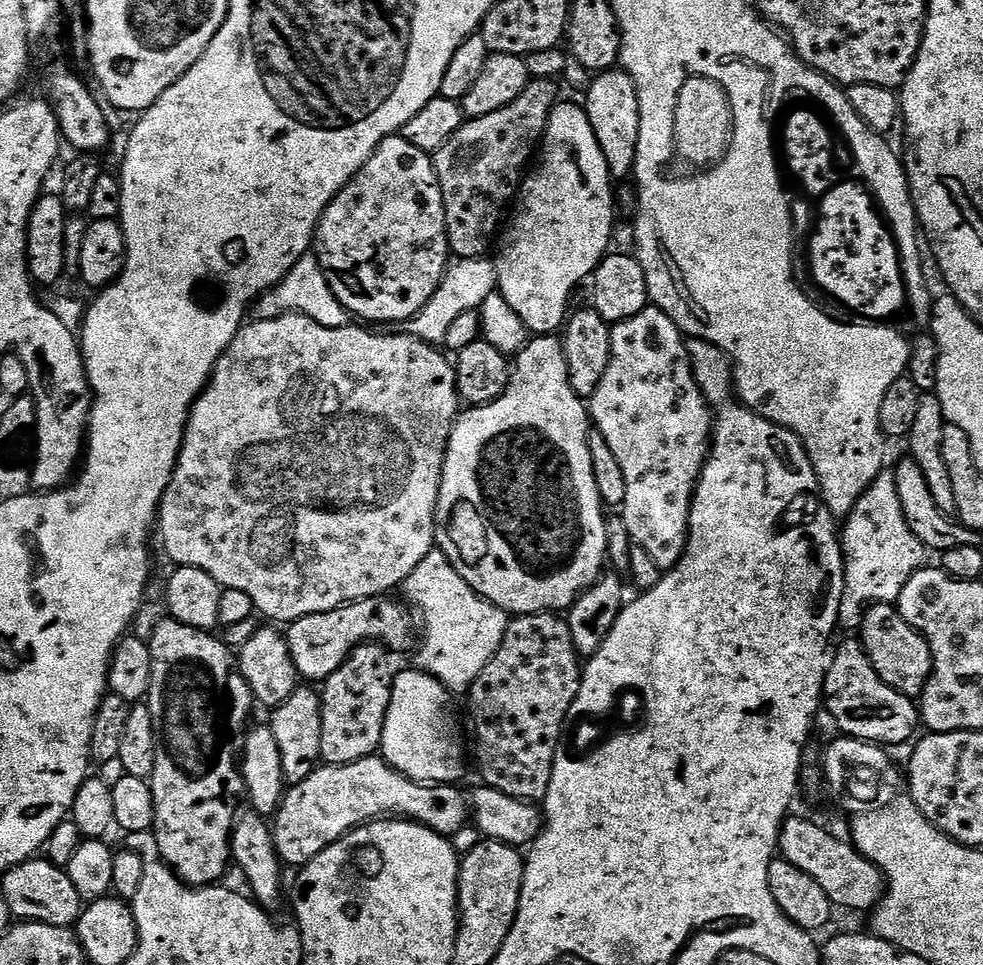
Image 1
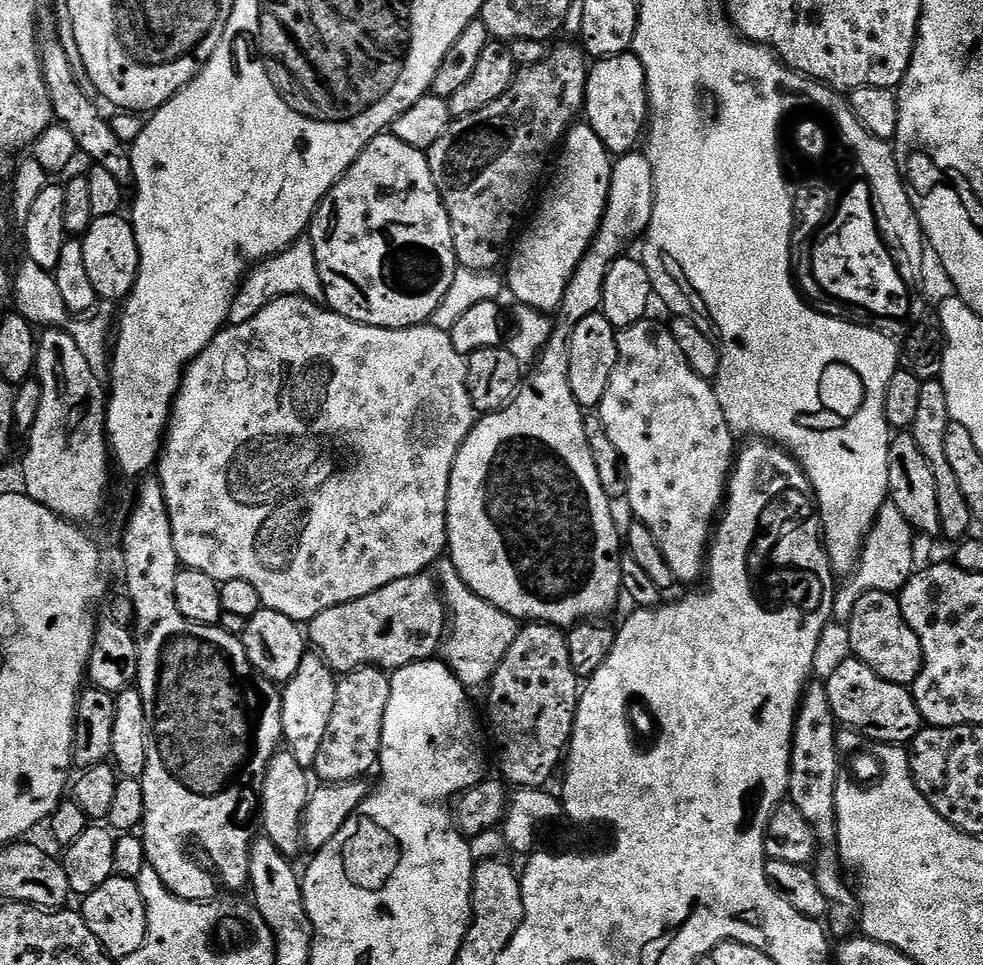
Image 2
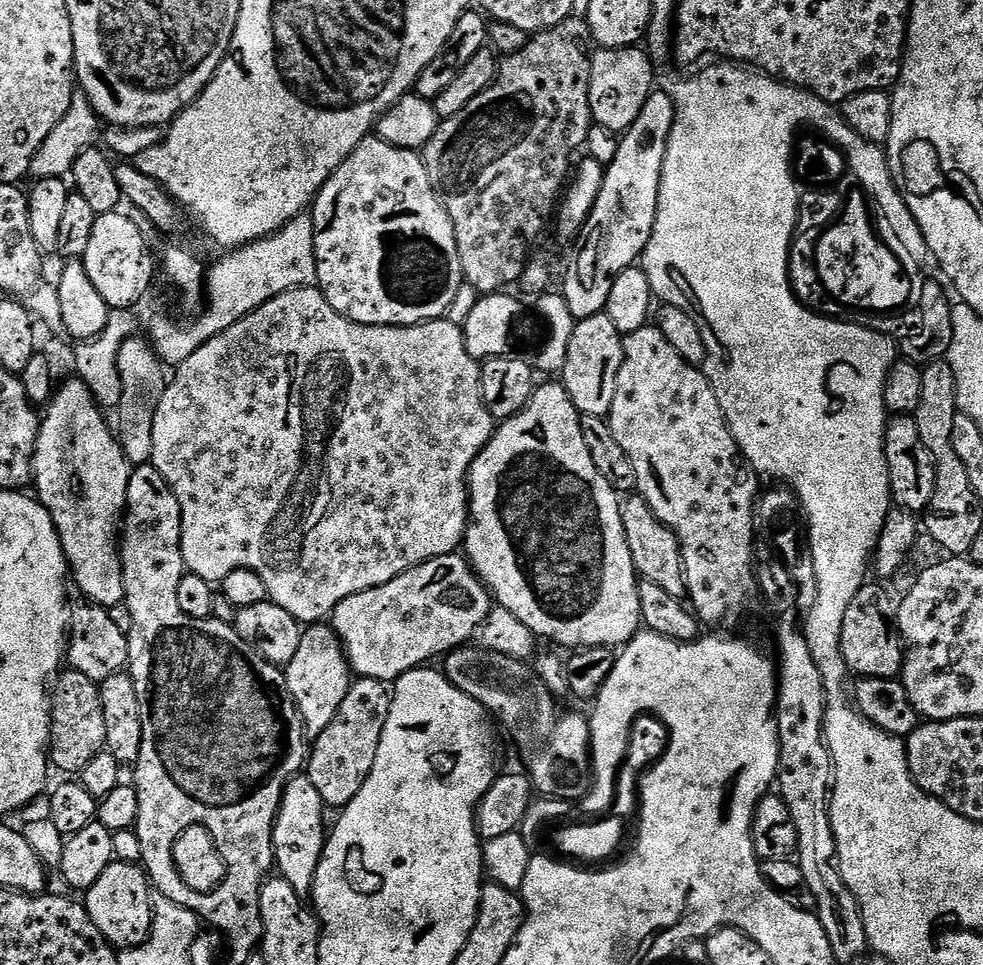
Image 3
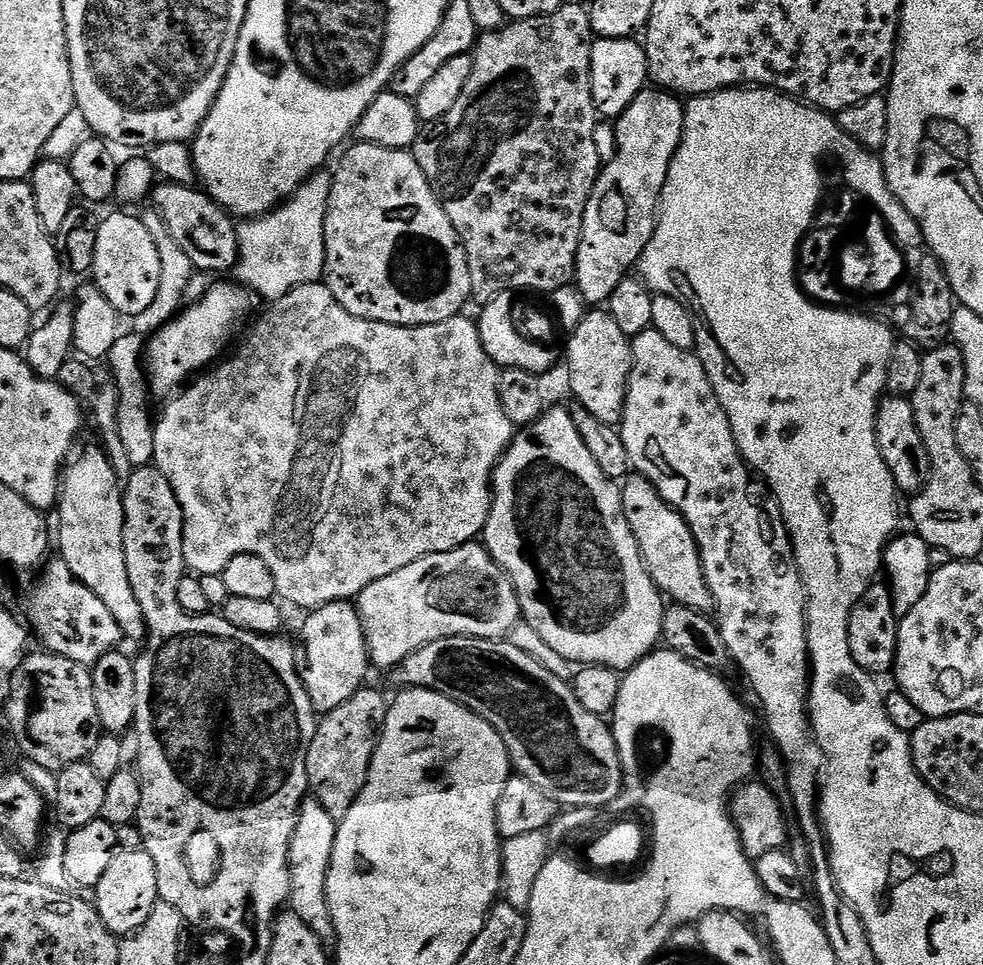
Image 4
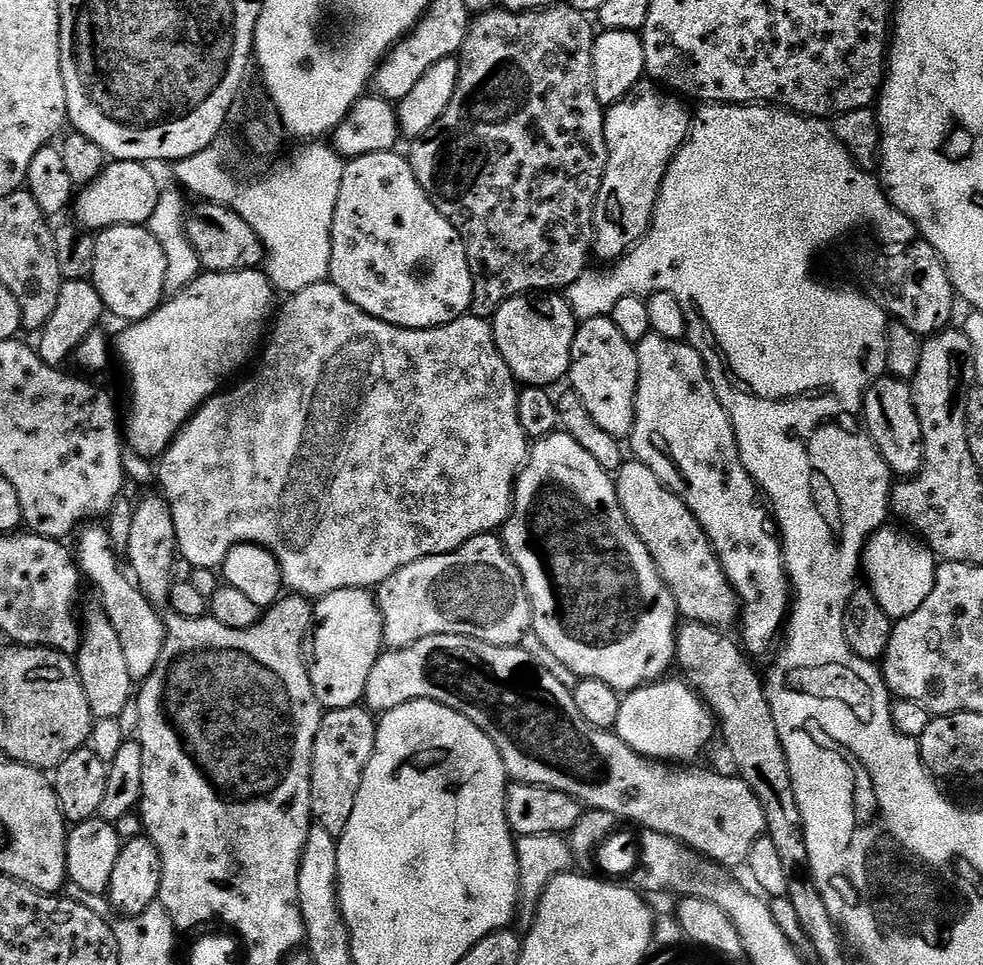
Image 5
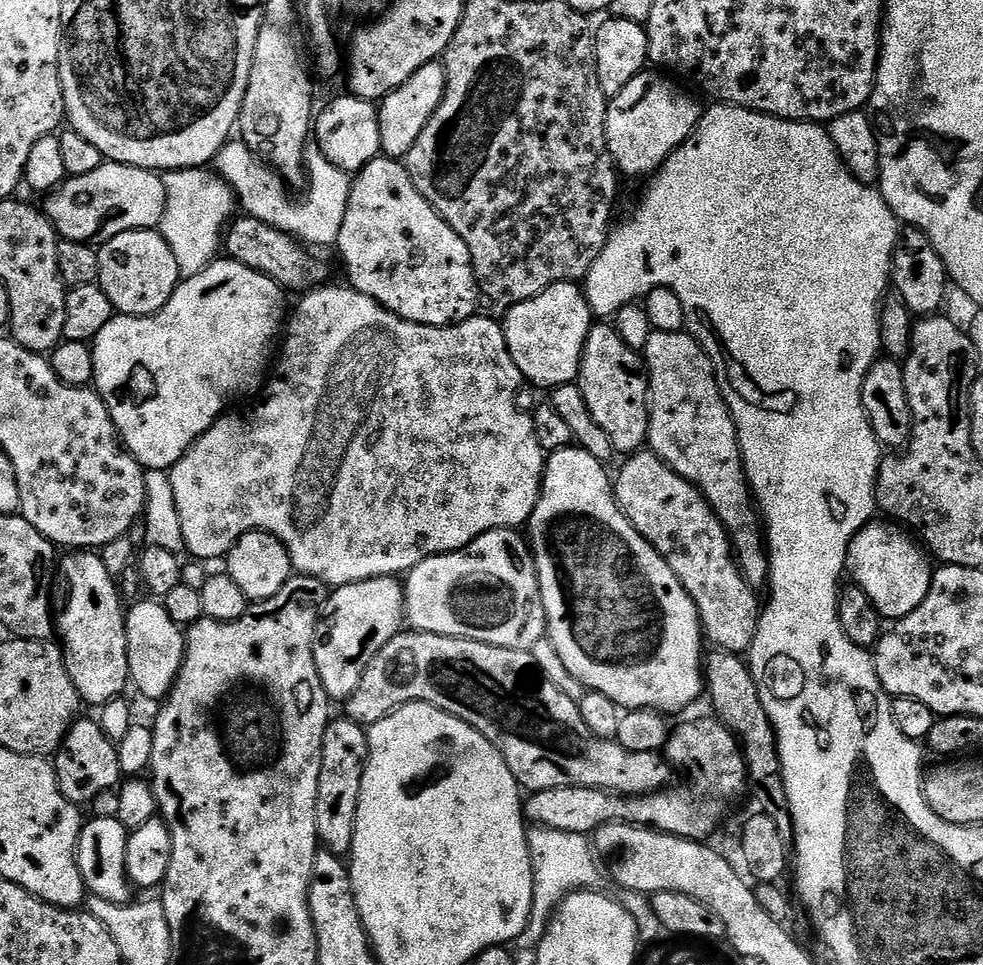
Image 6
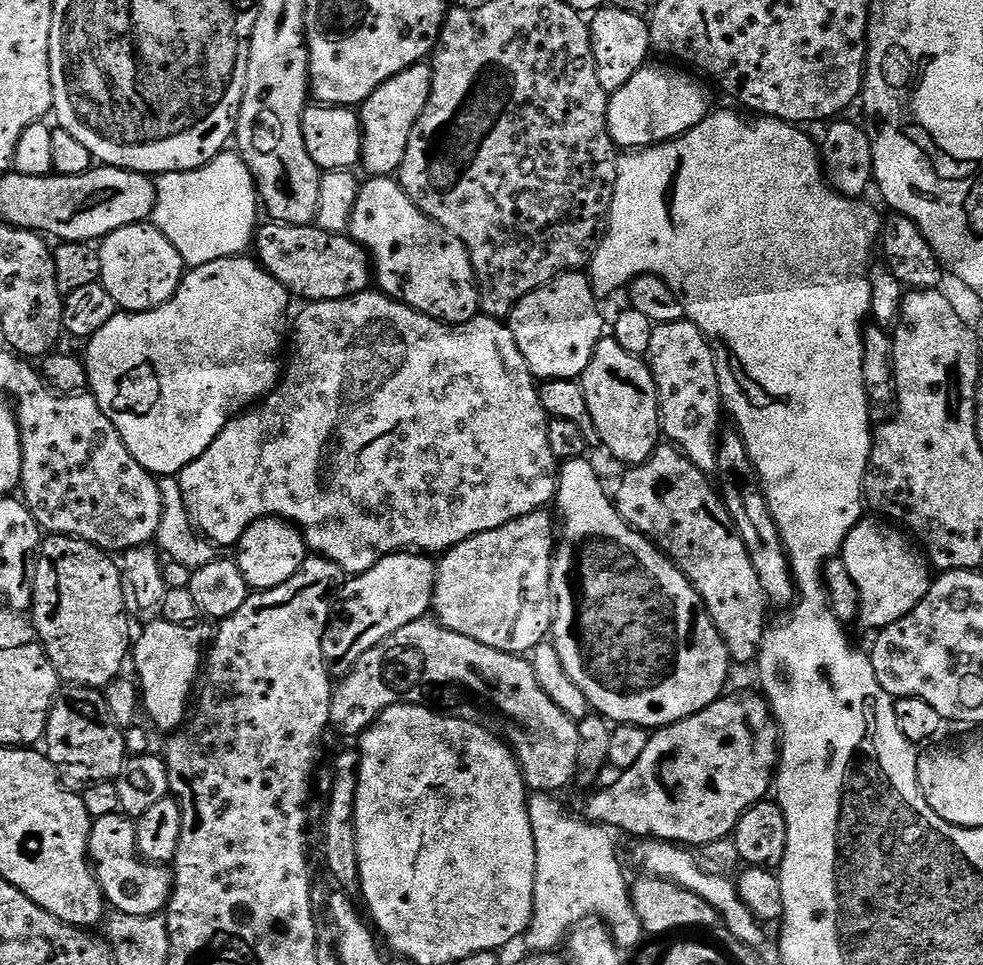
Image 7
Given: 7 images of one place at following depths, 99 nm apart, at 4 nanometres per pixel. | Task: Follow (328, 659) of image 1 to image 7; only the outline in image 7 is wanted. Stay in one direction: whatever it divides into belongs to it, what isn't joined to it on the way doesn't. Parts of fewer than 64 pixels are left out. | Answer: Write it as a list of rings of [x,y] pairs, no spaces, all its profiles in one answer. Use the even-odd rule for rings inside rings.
[[[541,510],[526,514],[514,522],[506,522],[506,526],[498,526],[498,530],[490,530],[477,536],[471,536],[470,539],[454,545],[453,548],[448,549],[447,552],[439,557],[436,566],[436,585],[432,595],[432,608],[434,609],[435,619],[458,634],[466,634],[466,638],[474,638],[474,642],[482,642],[491,648],[497,648],[503,652],[511,652],[513,654],[531,653],[532,649],[549,639],[552,622],[556,619],[556,598],[552,594],[552,558],[556,550],[557,539],[558,528],[554,523],[553,513],[548,510]]]

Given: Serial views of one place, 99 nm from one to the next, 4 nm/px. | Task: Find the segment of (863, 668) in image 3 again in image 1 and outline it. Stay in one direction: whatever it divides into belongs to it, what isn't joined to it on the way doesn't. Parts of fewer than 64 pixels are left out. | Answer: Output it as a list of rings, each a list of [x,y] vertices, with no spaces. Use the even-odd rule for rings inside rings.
[[[874,604],[864,613],[864,620],[858,629],[858,639],[863,644],[878,678],[886,686],[894,686],[898,694],[920,697],[932,673],[932,651],[926,638],[906,618],[902,618],[896,604]]]

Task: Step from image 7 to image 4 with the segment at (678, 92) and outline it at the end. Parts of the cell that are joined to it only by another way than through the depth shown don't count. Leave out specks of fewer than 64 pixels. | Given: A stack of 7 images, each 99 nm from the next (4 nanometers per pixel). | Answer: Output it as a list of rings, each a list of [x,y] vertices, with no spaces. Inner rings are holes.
[[[645,90],[638,94],[638,98],[634,98],[634,102],[630,102],[630,106],[615,121],[616,153],[609,164],[607,161],[603,165],[601,174],[596,179],[590,202],[586,206],[582,238],[578,246],[574,287],[584,299],[585,305],[607,305],[610,294],[618,290],[618,282],[629,279],[631,272],[628,271],[631,268],[633,271],[639,265],[640,256],[656,229],[660,197],[664,195],[668,171],[684,137],[684,110],[681,97],[663,90]]]

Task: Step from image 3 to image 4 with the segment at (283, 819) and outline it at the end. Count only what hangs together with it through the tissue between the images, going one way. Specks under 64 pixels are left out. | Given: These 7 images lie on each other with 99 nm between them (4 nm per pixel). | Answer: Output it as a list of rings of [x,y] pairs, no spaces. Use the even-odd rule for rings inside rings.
[[[314,798],[305,799],[298,814],[298,822],[294,826],[294,838],[290,838],[288,855],[290,894],[287,907],[298,914],[298,918],[302,918],[302,922],[306,922],[306,926],[310,926],[310,930],[314,930],[314,934],[325,942],[335,941],[336,938],[334,922],[330,918],[330,906],[326,902],[326,878],[330,858],[334,858],[337,827],[338,821],[326,814],[322,802]]]

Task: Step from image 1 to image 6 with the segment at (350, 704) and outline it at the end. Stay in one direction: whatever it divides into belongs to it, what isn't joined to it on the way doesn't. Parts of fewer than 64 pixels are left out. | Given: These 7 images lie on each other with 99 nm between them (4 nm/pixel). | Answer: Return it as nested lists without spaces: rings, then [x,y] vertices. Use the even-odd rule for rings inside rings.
[[[347,718],[329,719],[322,738],[322,770],[318,778],[316,839],[327,851],[344,858],[352,851],[358,794],[362,794],[362,774],[368,761],[368,734],[365,725]]]

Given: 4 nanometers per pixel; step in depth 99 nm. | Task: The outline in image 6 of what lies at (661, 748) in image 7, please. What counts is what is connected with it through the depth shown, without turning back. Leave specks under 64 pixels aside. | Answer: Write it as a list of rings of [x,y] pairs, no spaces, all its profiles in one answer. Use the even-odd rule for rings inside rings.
[[[719,719],[692,720],[689,724],[675,725],[666,745],[666,759],[673,769],[676,768],[688,779],[688,784],[680,784],[677,788],[665,787],[658,792],[650,792],[647,796],[621,796],[611,792],[603,792],[600,788],[579,788],[578,786],[558,786],[554,790],[542,790],[531,793],[524,800],[524,818],[529,825],[562,830],[570,834],[588,836],[606,823],[626,823],[643,825],[645,828],[656,829],[667,835],[680,836],[682,839],[707,841],[707,836],[716,832],[716,827],[724,820],[724,811],[728,804],[740,800],[744,791],[749,791],[748,767],[740,741]]]

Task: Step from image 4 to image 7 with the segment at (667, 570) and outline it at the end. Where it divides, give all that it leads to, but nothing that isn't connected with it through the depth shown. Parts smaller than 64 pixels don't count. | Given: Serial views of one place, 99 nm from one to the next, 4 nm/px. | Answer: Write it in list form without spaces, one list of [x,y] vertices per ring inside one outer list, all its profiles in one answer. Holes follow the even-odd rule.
[[[667,442],[661,443],[649,460],[631,465],[625,472],[628,473],[621,478],[620,485],[614,491],[618,514],[635,532],[641,532],[647,540],[651,540],[695,586],[706,610],[712,615],[718,634],[722,634],[728,644],[733,665],[748,664],[751,660],[753,663],[760,655],[764,633],[770,624],[770,605],[768,596],[762,590],[762,582],[758,582],[754,562],[750,562],[750,554],[736,533],[724,498],[714,487],[713,481],[711,484],[705,472],[698,470],[698,466],[694,466],[694,462],[686,458],[679,448]]]

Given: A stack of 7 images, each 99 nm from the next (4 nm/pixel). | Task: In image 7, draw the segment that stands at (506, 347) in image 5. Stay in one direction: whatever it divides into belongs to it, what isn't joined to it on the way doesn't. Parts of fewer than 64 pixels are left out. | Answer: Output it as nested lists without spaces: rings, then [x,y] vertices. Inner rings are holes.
[[[578,271],[564,272],[561,276],[556,276],[549,284],[526,294],[526,298],[516,304],[510,317],[514,342],[518,342],[518,350],[522,350],[522,358],[526,358],[526,366],[530,366],[537,381],[576,380],[583,377],[586,366],[590,366],[596,343],[606,332],[606,320],[604,324],[596,303],[598,297],[592,290],[591,279],[583,271]]]

